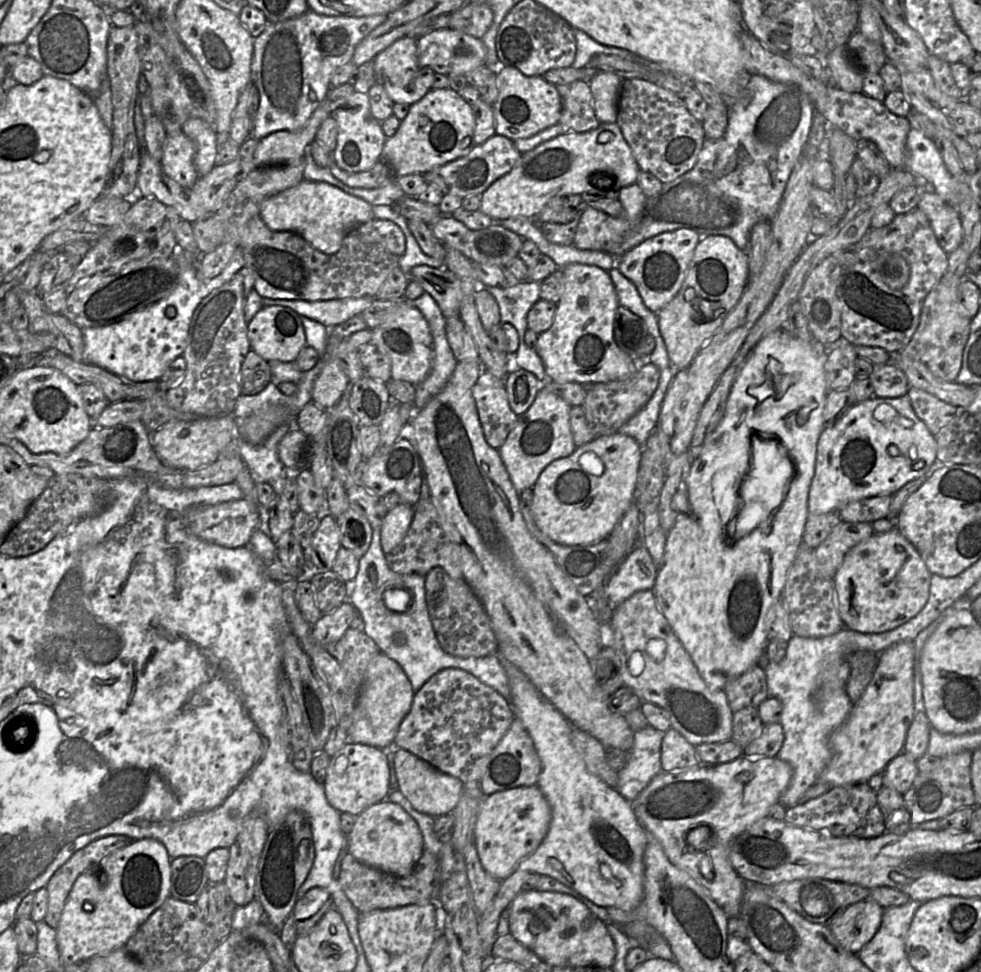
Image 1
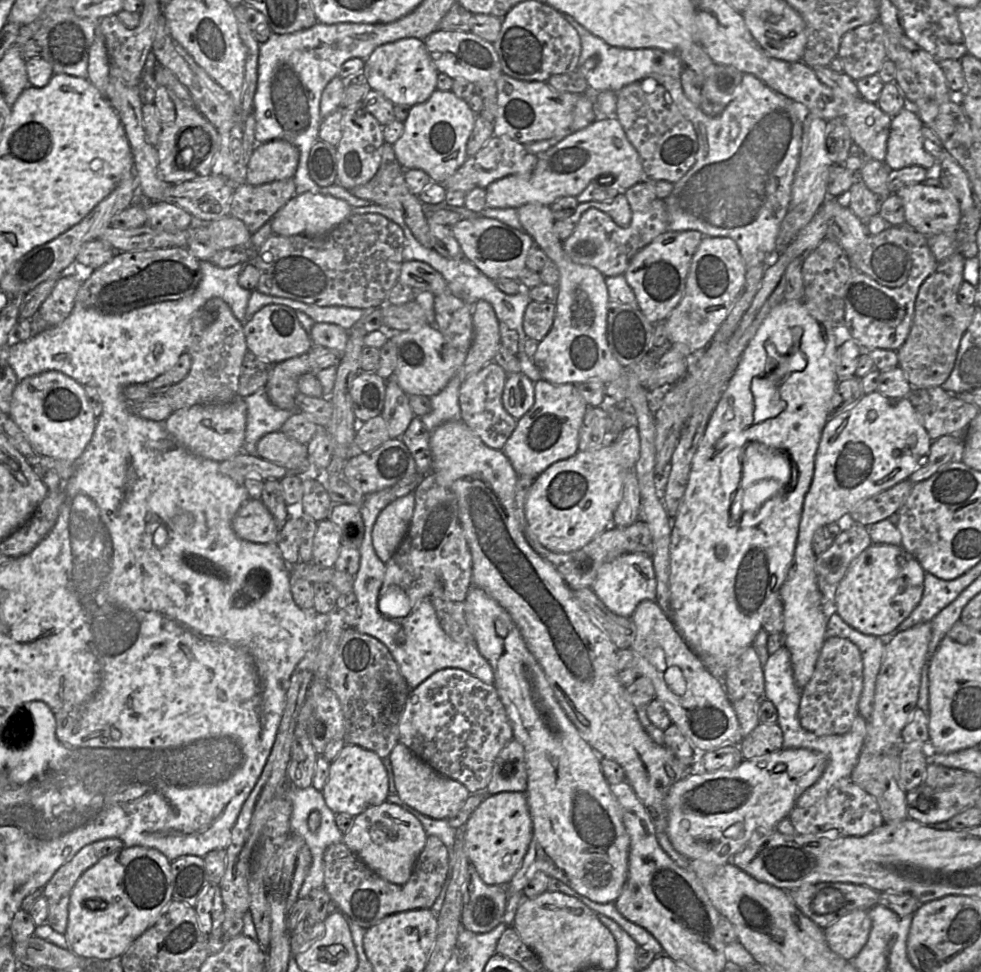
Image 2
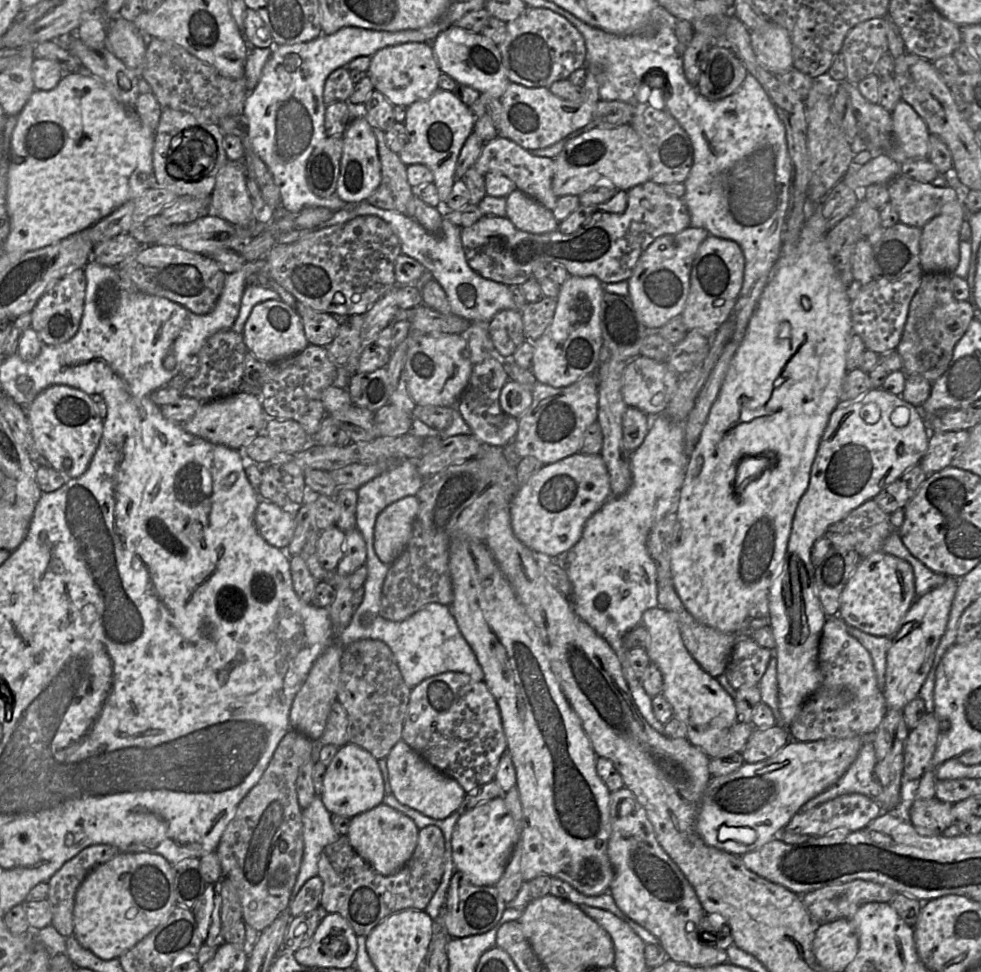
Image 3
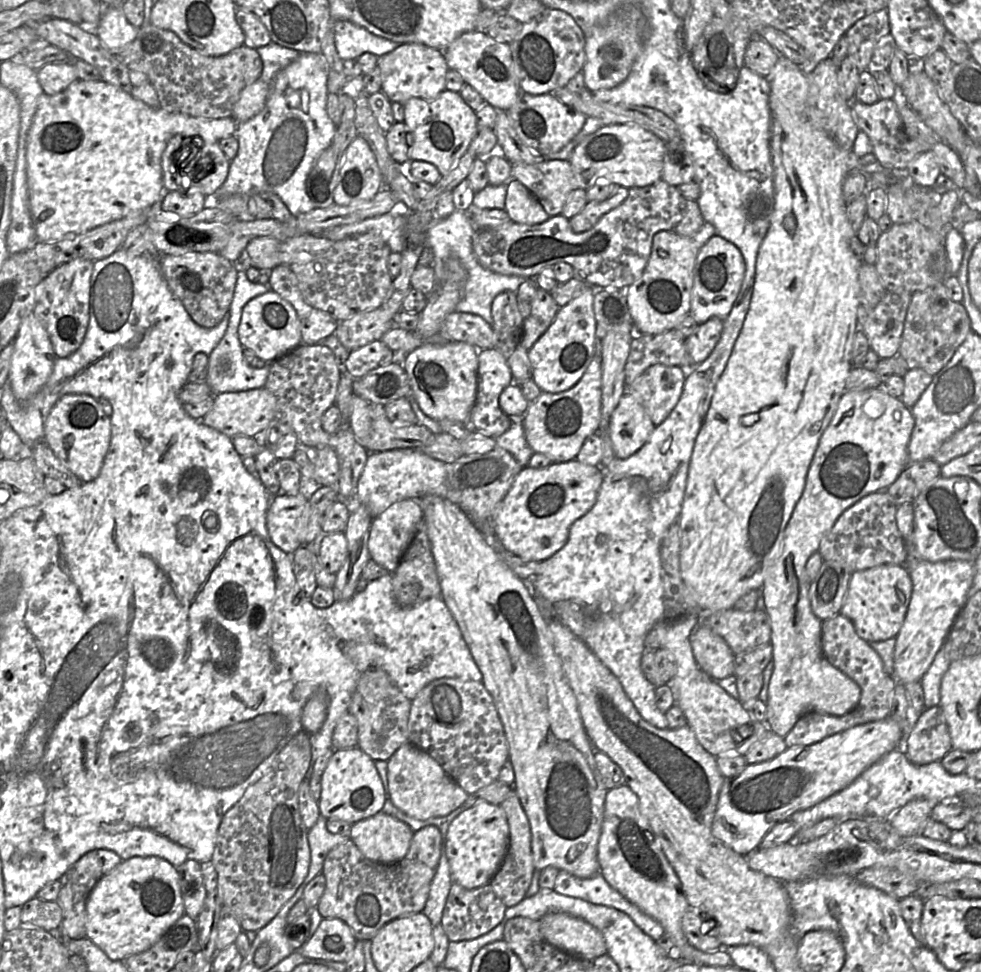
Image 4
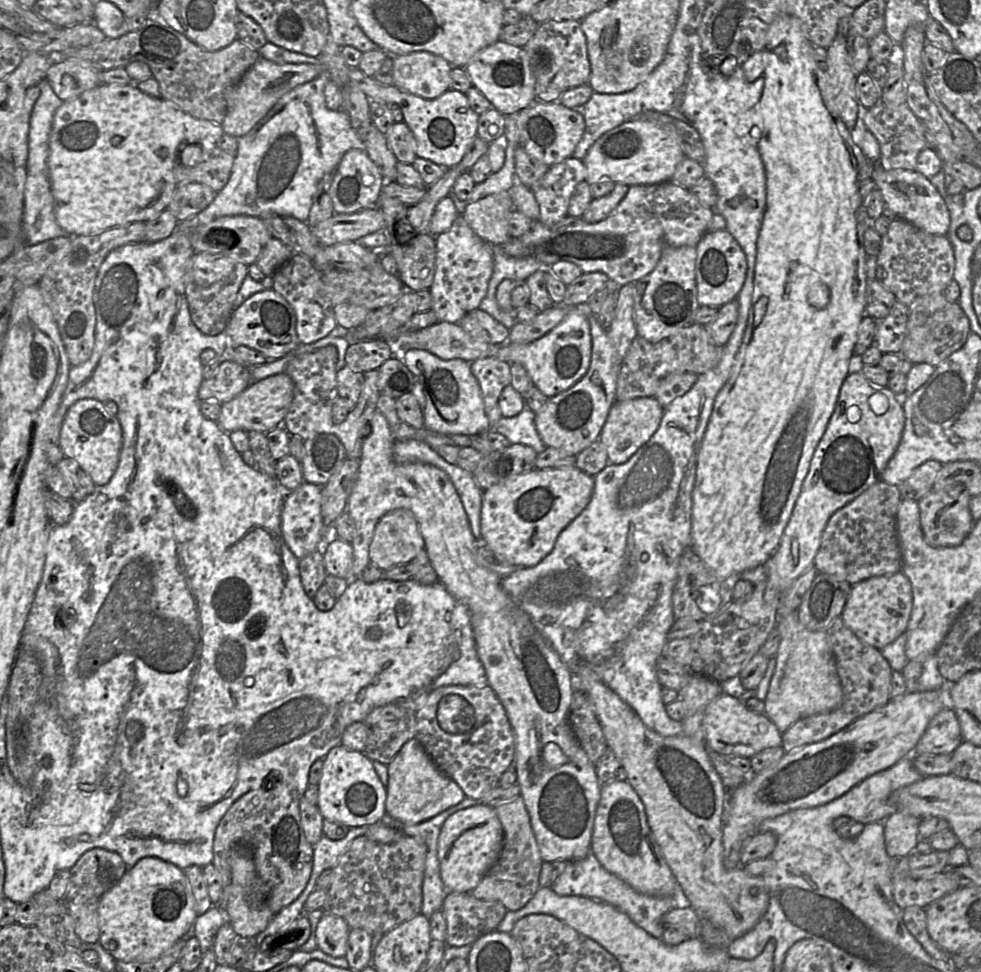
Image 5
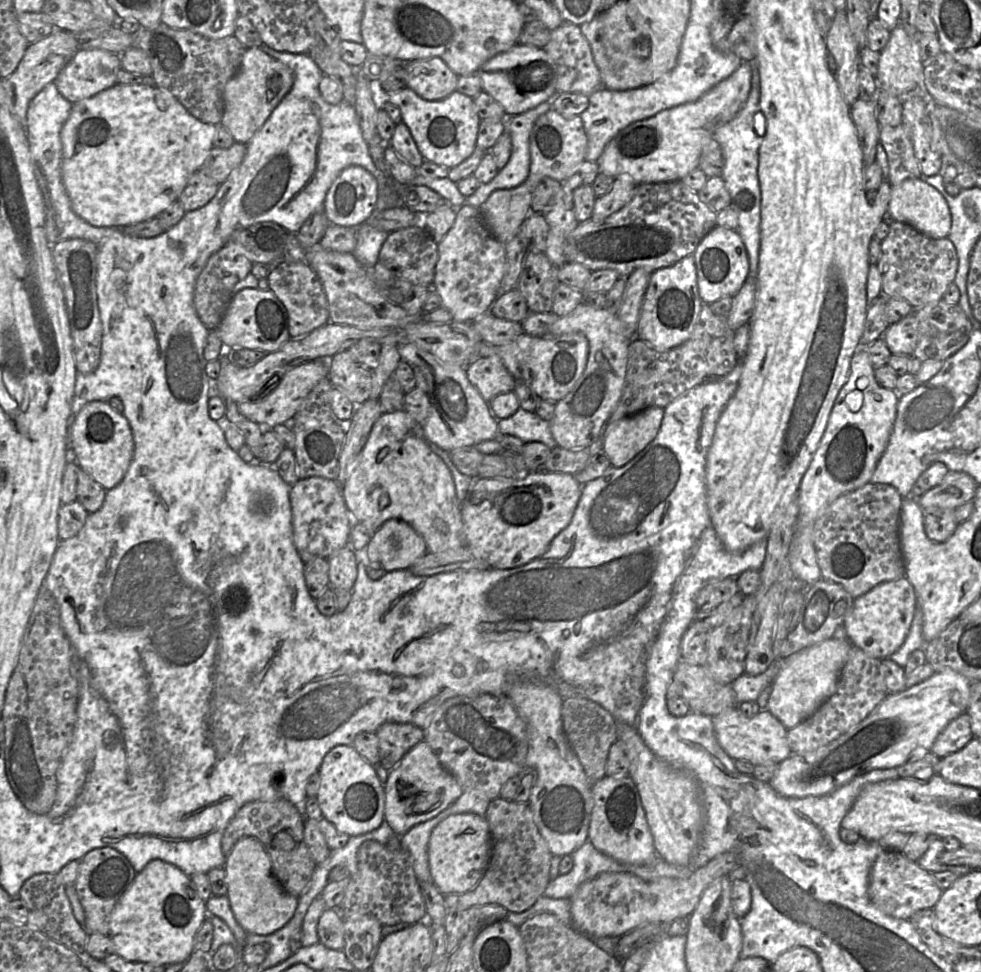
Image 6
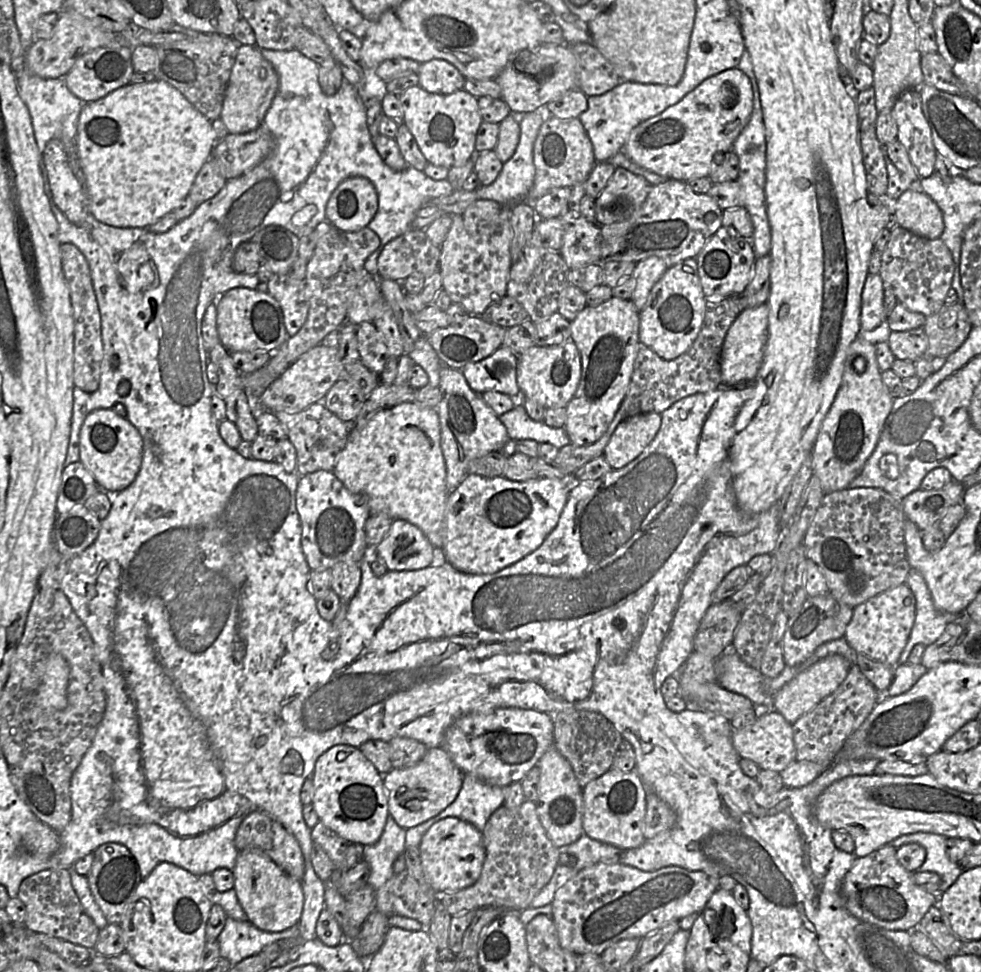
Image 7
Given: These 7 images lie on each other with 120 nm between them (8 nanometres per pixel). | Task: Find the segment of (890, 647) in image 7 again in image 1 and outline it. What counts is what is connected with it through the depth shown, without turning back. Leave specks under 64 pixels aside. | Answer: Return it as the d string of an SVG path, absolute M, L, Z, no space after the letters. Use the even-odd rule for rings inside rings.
M897 529L872 536L853 546L834 576L834 593L845 626L860 633L895 629L916 616L927 603L930 573L914 545Z

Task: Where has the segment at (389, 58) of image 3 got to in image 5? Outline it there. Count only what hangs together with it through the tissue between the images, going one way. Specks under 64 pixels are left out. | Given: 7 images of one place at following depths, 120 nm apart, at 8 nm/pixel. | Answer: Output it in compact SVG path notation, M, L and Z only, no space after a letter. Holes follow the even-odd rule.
M414 51L401 55L389 55L389 57L392 57L393 61L394 86L425 99L436 99L451 89L452 65L443 57L428 51Z

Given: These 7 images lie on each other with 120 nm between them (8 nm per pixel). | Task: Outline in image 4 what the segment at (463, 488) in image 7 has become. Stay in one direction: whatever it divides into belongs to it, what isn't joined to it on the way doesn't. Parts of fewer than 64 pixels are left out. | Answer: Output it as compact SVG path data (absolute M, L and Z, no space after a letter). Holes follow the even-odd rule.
M576 459L542 469L526 466L495 512L493 534L505 550L524 560L547 560L566 544L571 525L594 506L602 481L602 468Z

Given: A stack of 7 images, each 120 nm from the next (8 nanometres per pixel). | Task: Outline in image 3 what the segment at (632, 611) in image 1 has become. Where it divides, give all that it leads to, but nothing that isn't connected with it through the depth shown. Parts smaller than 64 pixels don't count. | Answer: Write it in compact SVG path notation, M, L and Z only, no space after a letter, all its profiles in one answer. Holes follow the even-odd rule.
M657 606L644 611L641 624L648 631L645 650L663 677L662 695L671 705L673 717L686 725L686 739L710 759L741 753L754 726L739 720L733 698L687 651L676 616Z

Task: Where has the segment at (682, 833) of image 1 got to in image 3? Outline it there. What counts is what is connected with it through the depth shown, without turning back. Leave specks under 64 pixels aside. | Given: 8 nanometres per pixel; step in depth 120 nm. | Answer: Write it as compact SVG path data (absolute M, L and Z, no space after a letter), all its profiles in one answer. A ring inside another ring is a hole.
M865 737L827 738L813 742L790 740L776 755L757 763L744 764L731 774L712 776L700 803L696 820L696 830L704 843L724 852L741 857L757 850L776 838L791 818L799 812L802 805L835 784L856 759ZM721 827L750 827L755 832L752 843L740 843L733 840L721 841L718 831Z

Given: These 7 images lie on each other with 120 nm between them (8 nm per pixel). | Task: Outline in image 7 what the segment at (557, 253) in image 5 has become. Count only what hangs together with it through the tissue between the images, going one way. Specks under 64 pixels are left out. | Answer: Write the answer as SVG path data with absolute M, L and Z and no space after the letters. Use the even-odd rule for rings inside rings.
M668 179L651 190L632 216L622 222L602 225L601 259L638 263L651 256L662 258L667 267L696 258L706 242L722 226L723 210L708 194L697 194L685 181Z

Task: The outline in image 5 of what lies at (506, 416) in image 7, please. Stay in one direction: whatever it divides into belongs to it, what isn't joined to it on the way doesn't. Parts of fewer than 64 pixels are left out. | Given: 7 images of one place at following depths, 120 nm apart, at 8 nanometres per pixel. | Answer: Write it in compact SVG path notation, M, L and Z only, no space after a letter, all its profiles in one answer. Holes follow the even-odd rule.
M527 408L517 416L502 417L491 430L506 437L511 445L522 444L529 446L537 454L547 448L536 430L535 413Z

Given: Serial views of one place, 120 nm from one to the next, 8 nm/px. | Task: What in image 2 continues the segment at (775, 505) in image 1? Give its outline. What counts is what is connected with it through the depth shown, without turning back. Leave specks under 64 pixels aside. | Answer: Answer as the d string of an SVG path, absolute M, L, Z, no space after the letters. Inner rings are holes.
M751 442L742 460L740 488L749 488L766 479L773 479L783 486L789 485L791 463L788 453L762 446L759 442Z

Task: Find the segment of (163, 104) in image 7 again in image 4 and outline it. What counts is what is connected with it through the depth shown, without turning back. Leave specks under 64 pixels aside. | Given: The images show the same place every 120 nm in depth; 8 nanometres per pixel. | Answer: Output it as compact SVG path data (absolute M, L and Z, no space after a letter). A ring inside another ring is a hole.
M77 79L65 90L55 95L43 95L34 115L27 137L26 145L26 173L29 196L29 209L36 239L40 242L53 242L71 235L84 234L96 227L122 219L133 212L156 207L165 192L162 179L162 154L168 141L176 134L185 137L199 136L204 144L218 143L222 138L235 135L237 122L230 116L218 119L192 117L180 113L171 113L160 107L150 107L135 99L129 92L104 81L85 81Z

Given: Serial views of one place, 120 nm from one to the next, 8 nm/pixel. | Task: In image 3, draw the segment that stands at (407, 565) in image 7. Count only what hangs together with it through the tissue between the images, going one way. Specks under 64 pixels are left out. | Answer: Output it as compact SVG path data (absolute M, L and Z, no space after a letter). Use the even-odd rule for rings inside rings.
M407 496L379 514L374 527L374 549L385 565L390 566L407 546L418 512L417 497Z

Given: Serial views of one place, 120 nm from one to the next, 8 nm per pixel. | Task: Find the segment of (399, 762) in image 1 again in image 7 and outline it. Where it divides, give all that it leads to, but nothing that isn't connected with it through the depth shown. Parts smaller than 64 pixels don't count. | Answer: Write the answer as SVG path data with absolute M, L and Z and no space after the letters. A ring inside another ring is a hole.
M443 747L427 748L426 754L414 766L392 768L383 775L389 815L405 829L438 815L457 798L463 775Z

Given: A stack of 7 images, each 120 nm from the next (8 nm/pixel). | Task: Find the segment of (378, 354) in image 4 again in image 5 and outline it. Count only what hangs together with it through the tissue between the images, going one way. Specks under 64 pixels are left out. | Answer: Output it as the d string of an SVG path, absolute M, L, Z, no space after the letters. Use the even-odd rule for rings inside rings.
M370 339L351 344L345 355L345 362L353 372L366 373L377 370L391 358L393 353L385 340Z

